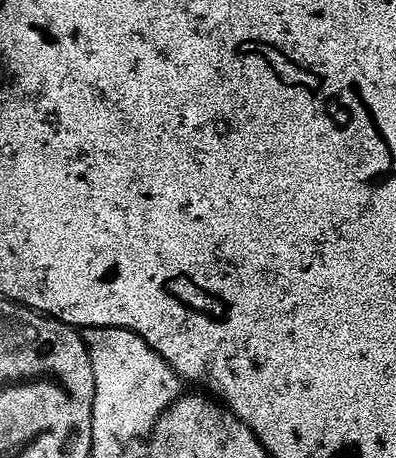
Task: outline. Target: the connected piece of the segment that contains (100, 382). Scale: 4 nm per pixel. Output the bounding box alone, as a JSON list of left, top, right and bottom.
[81,328,181,422]

